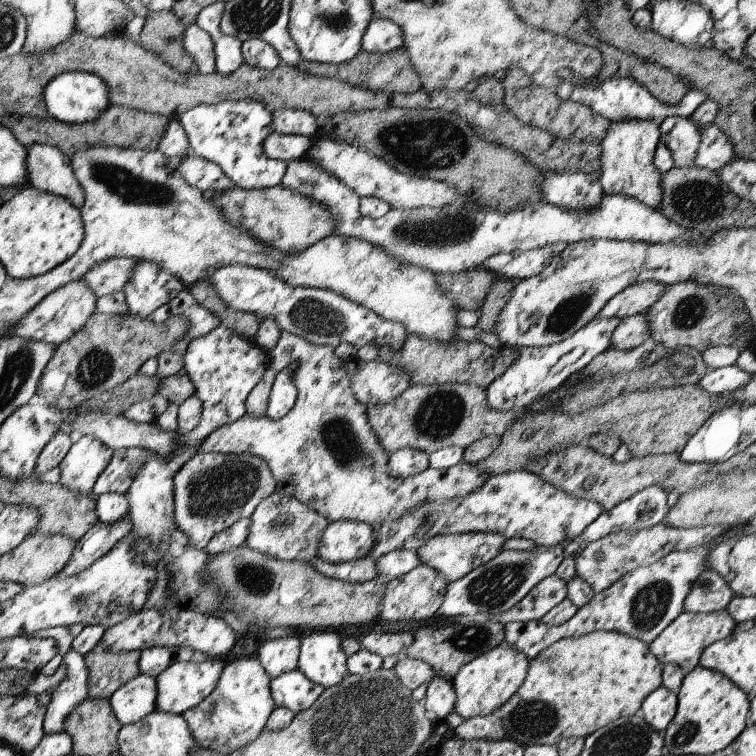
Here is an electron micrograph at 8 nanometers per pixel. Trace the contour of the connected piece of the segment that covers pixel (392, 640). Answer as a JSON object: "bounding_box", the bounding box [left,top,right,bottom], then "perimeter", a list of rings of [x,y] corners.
{"bounding_box":[361,632,414,658],"perimeter":[[[368,632],[362,638],[361,646],[369,652],[378,654],[384,658],[392,654],[400,656],[406,647],[413,644],[414,638],[410,632],[394,632],[394,634],[386,634],[386,632]]]}

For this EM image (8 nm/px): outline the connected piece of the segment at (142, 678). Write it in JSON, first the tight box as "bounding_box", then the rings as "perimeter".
{"bounding_box":[109,674,158,726],"perimeter":[[[138,674],[119,687],[109,699],[112,711],[121,726],[143,720],[156,711],[158,682],[154,677]]]}

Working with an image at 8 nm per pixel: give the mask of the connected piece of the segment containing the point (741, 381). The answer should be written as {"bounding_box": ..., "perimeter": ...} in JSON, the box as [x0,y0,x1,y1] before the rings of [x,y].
{"bounding_box":[698,365,752,395],"perimeter":[[[737,365],[720,369],[709,369],[705,376],[698,382],[710,395],[722,395],[745,386],[752,375],[743,372]]]}

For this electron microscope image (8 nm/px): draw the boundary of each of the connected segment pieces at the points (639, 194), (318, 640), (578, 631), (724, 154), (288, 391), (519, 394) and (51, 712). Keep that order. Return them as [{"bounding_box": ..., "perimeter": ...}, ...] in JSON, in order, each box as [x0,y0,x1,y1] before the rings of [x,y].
[{"bounding_box":[600,119,662,210],"perimeter":[[[630,119],[624,121],[612,121],[605,133],[601,144],[600,158],[600,183],[603,193],[622,194],[628,197],[636,198],[639,202],[646,204],[652,209],[659,210],[662,201],[662,174],[653,166],[653,159],[656,148],[660,144],[660,123],[656,120]]]},{"bounding_box":[297,629,348,688],"perimeter":[[[332,629],[306,632],[301,634],[297,669],[324,688],[339,684],[348,675],[343,639]]]},{"bounding_box":[505,543,711,661],"perimeter":[[[709,543],[706,547],[702,546],[692,551],[675,551],[652,565],[639,567],[625,573],[608,589],[596,593],[592,600],[582,606],[576,612],[576,615],[572,616],[565,624],[547,626],[541,621],[510,622],[505,625],[505,642],[522,652],[529,661],[532,661],[542,650],[549,648],[554,642],[567,637],[580,637],[595,631],[617,631],[650,645],[684,611],[684,600],[690,593],[692,584],[696,581],[698,575],[709,568],[707,566],[707,550],[711,544]]]},{"bounding_box":[695,124,734,172],"perimeter":[[[715,124],[701,128],[701,142],[695,157],[696,167],[718,172],[734,155],[734,146]]]},{"bounding_box":[266,363,297,419],"perimeter":[[[297,363],[276,374],[268,400],[266,419],[282,419],[294,407],[297,389],[293,382],[293,371]]]},{"bounding_box":[486,317,621,411],"perimeter":[[[596,317],[567,340],[548,347],[514,346],[519,352],[518,359],[486,388],[489,406],[500,411],[526,410],[537,406],[542,397],[554,394],[572,376],[586,368],[596,356],[610,348],[611,337],[621,320]]]},{"bounding_box":[43,655,89,734],"perimeter":[[[72,655],[64,659],[66,678],[51,694],[51,702],[46,708],[46,719],[43,721],[45,734],[60,733],[67,717],[89,697],[89,671],[81,658]]]}]

